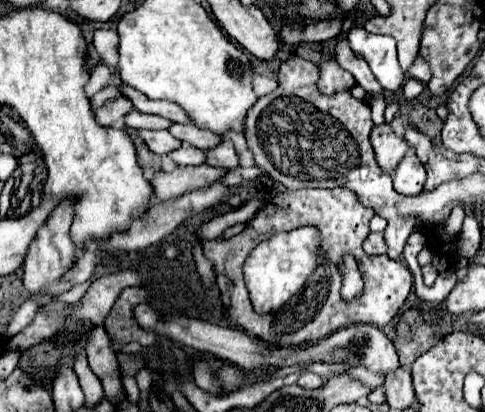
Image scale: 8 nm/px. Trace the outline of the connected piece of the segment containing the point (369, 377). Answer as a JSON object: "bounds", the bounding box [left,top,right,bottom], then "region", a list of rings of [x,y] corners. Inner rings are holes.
{"bounds":[345,366,383,388],"region":[[[365,366],[349,368],[349,370],[345,370],[345,374],[347,374],[349,378],[357,378],[357,380],[361,380],[361,384],[365,384],[365,386],[369,386],[369,388],[375,388],[375,378],[377,378],[377,386],[383,386],[383,376],[371,372],[371,370],[365,368]]]}

